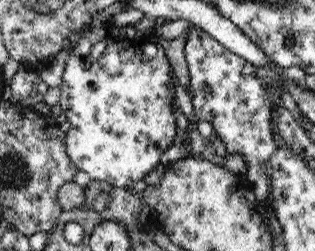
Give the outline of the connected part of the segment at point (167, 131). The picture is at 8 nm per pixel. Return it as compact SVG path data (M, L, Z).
M112 17L103 23L100 28L94 28L89 30L89 24L82 26L81 29L74 30L73 33L69 34L69 37L65 39L65 46L63 48L72 48L71 54L67 62L65 63L65 70L62 73L62 88L59 105L62 108L64 115L67 117L67 121L70 122L70 129L65 134L65 145L69 158L76 167L80 167L80 171L86 171L92 180L100 180L106 184L113 185L117 188L128 188L134 187L134 183L144 180L144 177L148 173L152 173L154 168L161 162L161 156L163 153L171 147L172 143L176 141L176 121L174 121L174 113L172 113L172 101L174 101L174 85L172 85L172 67L164 55L164 49L160 45L156 45L157 32L153 30L150 33L141 35L134 30L133 25L126 26L114 26Z

